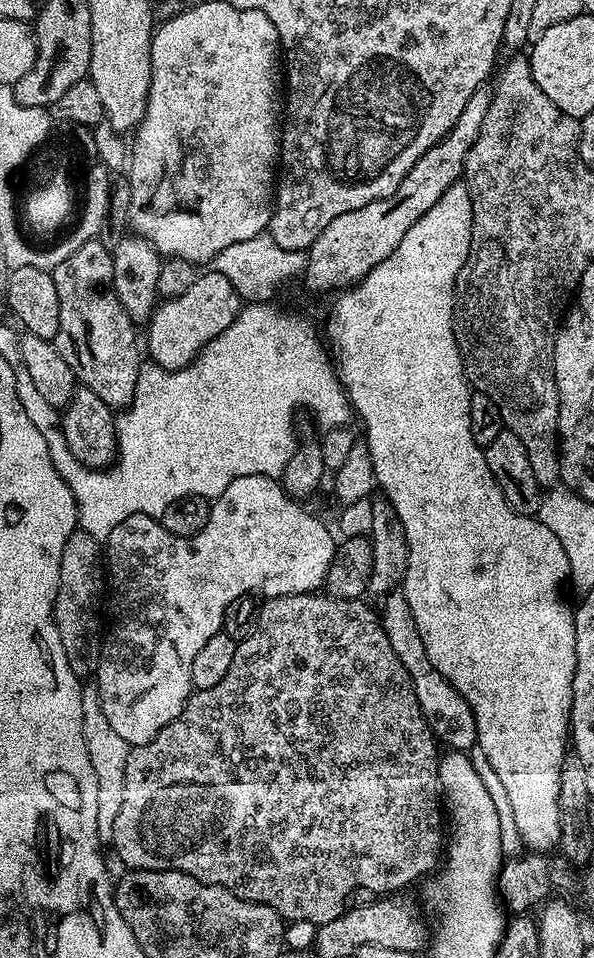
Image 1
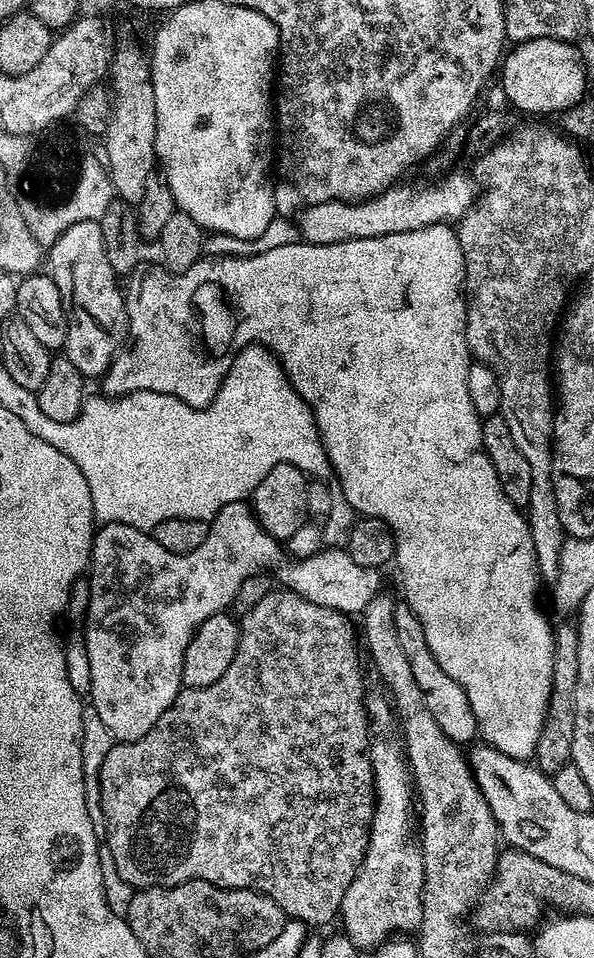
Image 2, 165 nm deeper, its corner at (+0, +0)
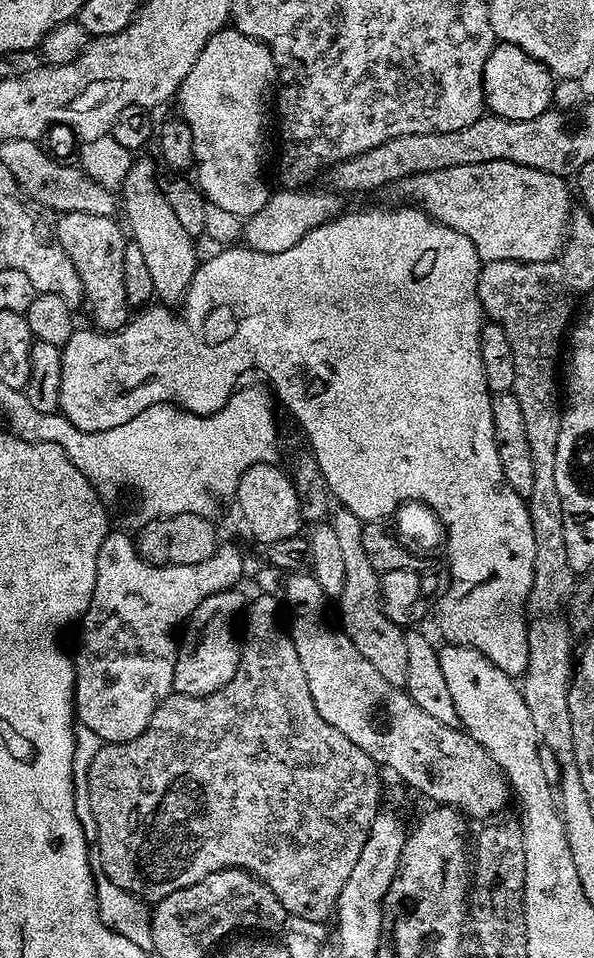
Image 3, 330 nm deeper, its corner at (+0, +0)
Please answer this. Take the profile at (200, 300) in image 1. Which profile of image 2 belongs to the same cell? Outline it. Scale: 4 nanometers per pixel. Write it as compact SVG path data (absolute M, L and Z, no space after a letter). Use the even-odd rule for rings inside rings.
M432 224L422 230L386 234L378 238L358 238L333 244L286 244L252 256L202 258L190 266L190 270L181 272L169 272L159 263L145 263L127 277L128 339L103 377L102 392L110 397L126 396L130 392L157 392L170 394L191 408L207 408L215 400L234 358L242 349L250 344L262 344L269 348L284 365L292 389L312 408L320 441L324 444L334 476L336 472L345 502L354 511L360 512L356 514L361 517L373 516L385 520L392 529L392 535L396 538L394 564L400 567L400 584L404 587L403 603L408 604L418 622L422 622L422 634L426 634L426 646L430 646L434 662L438 662L438 666L442 666L442 670L446 670L446 674L450 674L450 678L454 678L454 682L466 690L470 710L474 710L479 739L510 758L531 761L546 722L546 710L552 693L556 637L553 625L548 625L547 618L536 605L536 551L525 513L512 504L506 494L502 494L498 474L494 474L494 466L482 442L482 418L474 410L474 402L470 402L470 390L466 390L470 349L466 338L468 301L464 294L464 251L459 235L450 229L448 224Z

